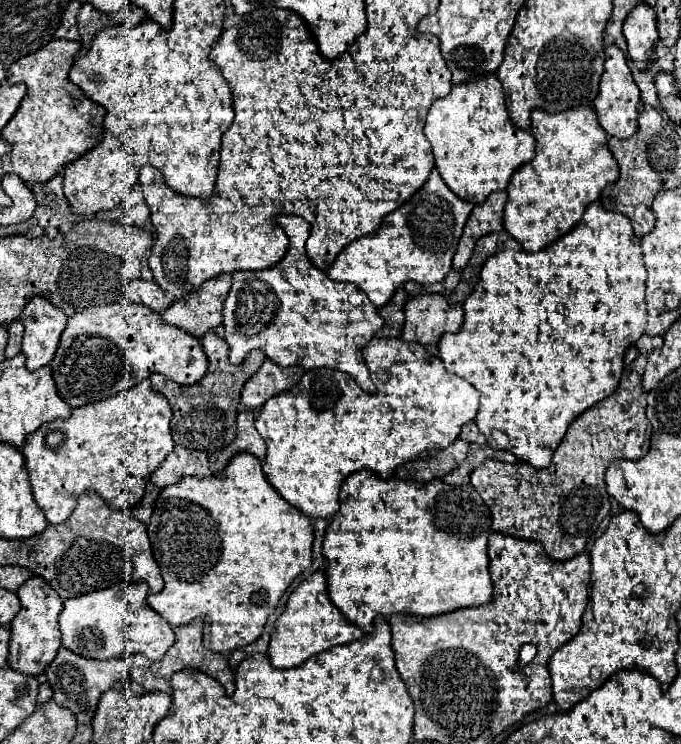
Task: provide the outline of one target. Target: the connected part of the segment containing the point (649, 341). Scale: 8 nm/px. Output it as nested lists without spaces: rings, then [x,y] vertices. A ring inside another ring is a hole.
[[[642,335],[642,337],[638,339],[638,343],[636,343],[636,349],[638,349],[642,355],[646,355],[648,351],[652,351],[652,349],[656,349],[656,347],[660,347],[660,345],[662,345],[662,337]]]

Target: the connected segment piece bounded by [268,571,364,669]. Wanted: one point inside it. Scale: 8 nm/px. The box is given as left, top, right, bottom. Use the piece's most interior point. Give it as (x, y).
(311, 623)

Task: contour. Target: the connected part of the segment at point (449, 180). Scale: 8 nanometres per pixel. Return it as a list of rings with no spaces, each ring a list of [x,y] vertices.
[[[494,73],[474,83],[454,85],[450,95],[430,107],[424,133],[432,143],[440,177],[452,193],[470,203],[482,203],[490,193],[504,191],[514,171],[534,159],[534,137],[510,123],[506,95]]]

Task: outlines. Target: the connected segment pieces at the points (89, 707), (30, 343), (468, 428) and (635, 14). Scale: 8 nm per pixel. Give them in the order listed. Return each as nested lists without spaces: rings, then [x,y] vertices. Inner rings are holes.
[[[64,647],[58,649],[58,655],[46,669],[48,683],[54,691],[54,701],[66,709],[70,709],[76,717],[78,723],[90,723],[96,711],[96,705],[102,697],[104,691],[108,691],[116,681],[120,681],[120,659],[110,659],[110,661],[92,661],[84,659]]]
[[[34,297],[24,307],[20,321],[24,325],[22,353],[26,357],[26,367],[36,371],[52,361],[68,317],[64,311],[48,303],[48,299]]]
[[[470,421],[468,425],[464,425],[464,427],[462,427],[460,439],[462,439],[462,441],[466,441],[466,443],[478,443],[478,445],[484,445],[484,443],[486,443],[486,439],[482,437],[482,433],[480,433],[480,429],[476,427],[476,423],[474,423],[474,421]]]
[[[638,3],[624,21],[624,37],[628,43],[628,55],[636,69],[646,71],[654,59],[654,47],[658,43],[656,15],[648,3]]]

